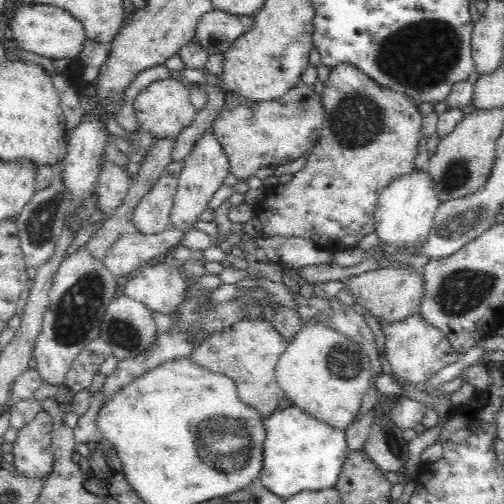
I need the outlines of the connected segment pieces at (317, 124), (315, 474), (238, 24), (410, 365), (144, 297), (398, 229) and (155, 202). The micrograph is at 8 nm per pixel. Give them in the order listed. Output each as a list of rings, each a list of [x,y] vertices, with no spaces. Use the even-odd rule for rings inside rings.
[[[298,84],[274,101],[250,102],[229,91],[225,95],[224,107],[211,128],[228,159],[229,170],[238,179],[253,176],[258,168],[292,162],[316,144],[325,121],[325,111],[321,96],[310,87]]]
[[[295,406],[280,412],[276,409],[263,420],[263,425],[266,436],[262,442],[262,466],[257,478],[264,489],[285,501],[307,489],[318,492],[335,486],[349,451],[344,429],[334,428]]]
[[[212,9],[201,16],[194,39],[210,53],[225,53],[233,42],[251,29],[251,16],[233,15],[218,9]]]
[[[414,314],[390,324],[383,322],[381,329],[386,335],[385,358],[390,363],[394,379],[400,383],[404,381],[421,387],[432,380],[440,370],[453,365],[460,358],[460,354],[450,347],[445,334],[426,323],[421,314]]]
[[[159,258],[146,263],[140,270],[132,274],[132,280],[129,277],[123,294],[130,299],[141,302],[152,313],[171,316],[172,310],[178,309],[178,306],[182,304],[182,292],[186,288],[186,280],[182,278],[177,269],[168,267],[168,263],[169,258]]]
[[[414,169],[404,173],[382,189],[373,212],[373,227],[380,244],[416,245],[423,244],[436,216],[436,189],[432,185],[432,177],[424,170]]]
[[[171,161],[146,196],[142,197],[130,218],[135,230],[153,235],[169,228],[169,212],[182,169],[183,161]]]

